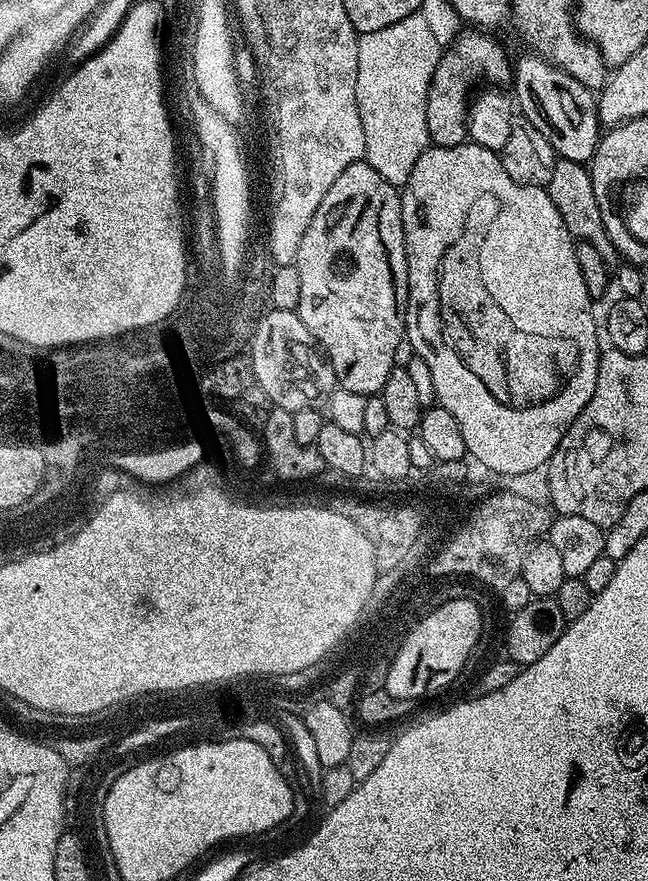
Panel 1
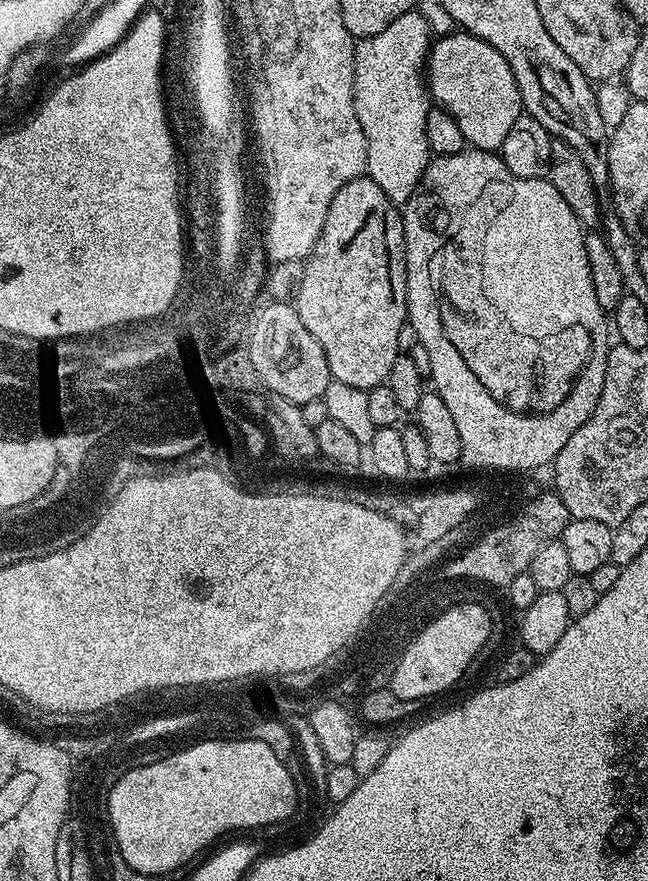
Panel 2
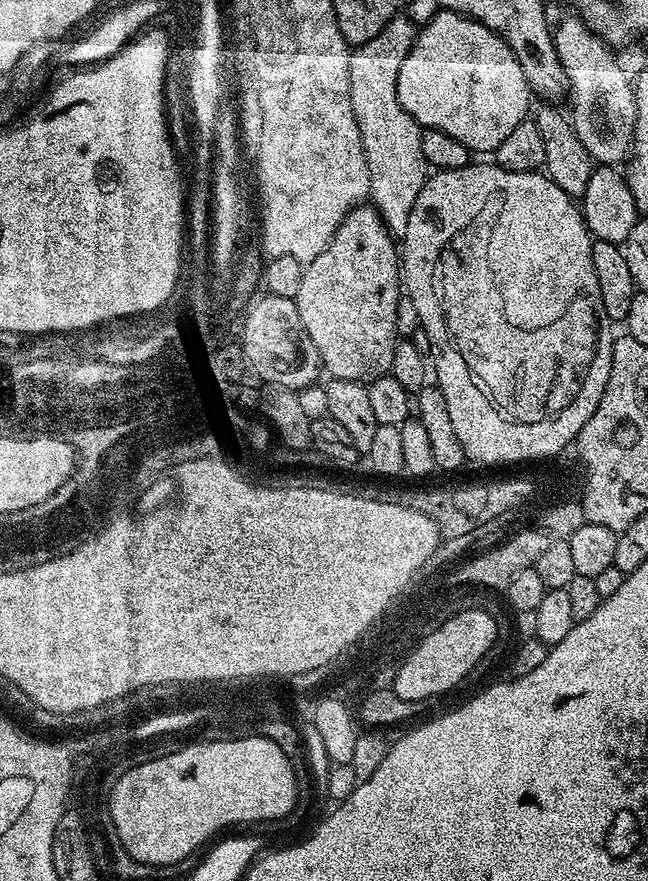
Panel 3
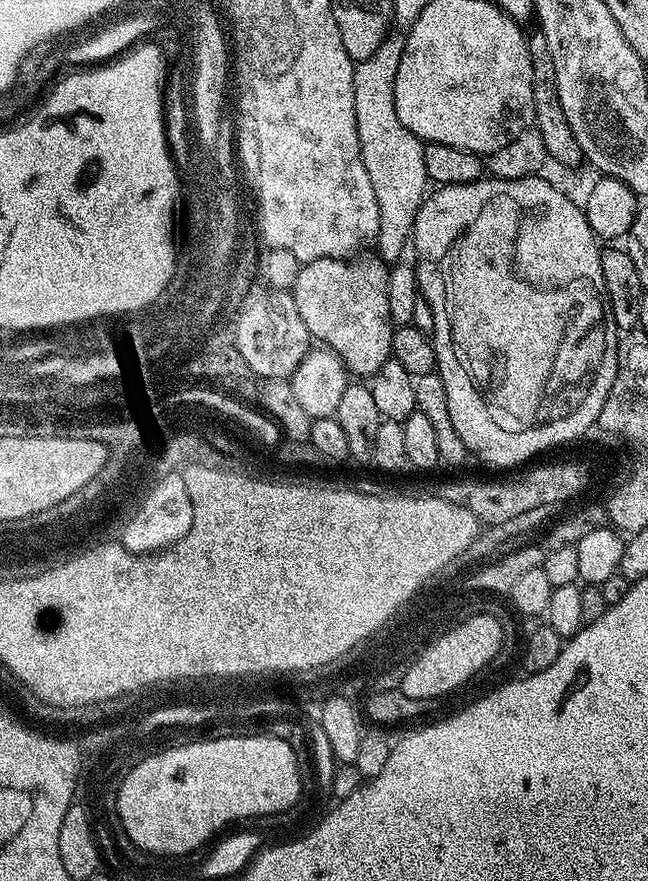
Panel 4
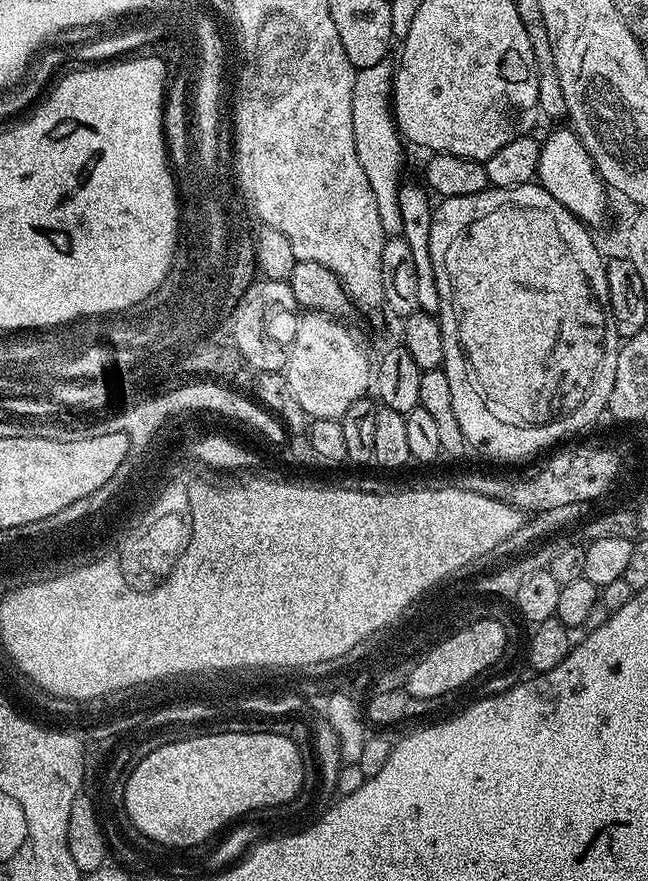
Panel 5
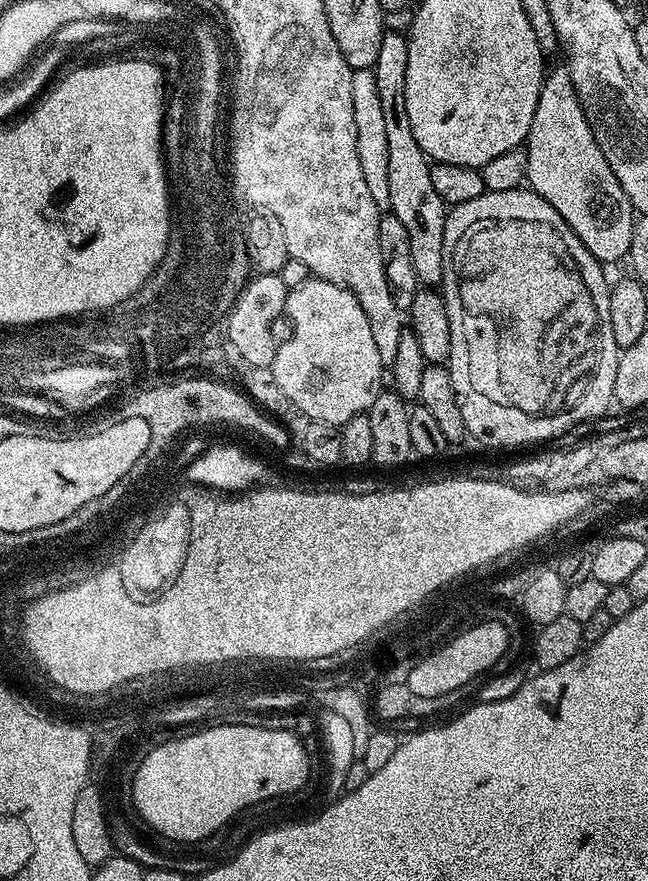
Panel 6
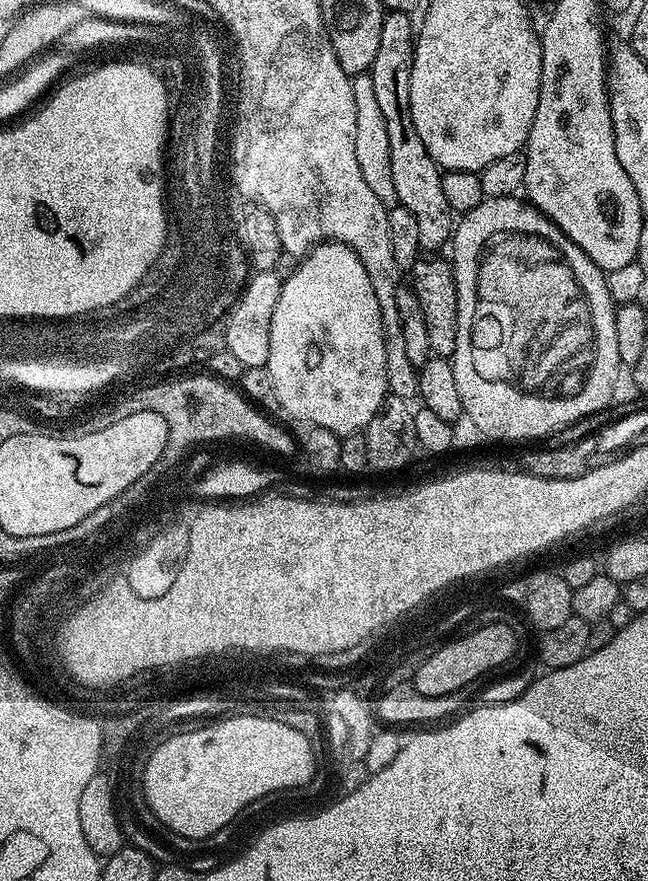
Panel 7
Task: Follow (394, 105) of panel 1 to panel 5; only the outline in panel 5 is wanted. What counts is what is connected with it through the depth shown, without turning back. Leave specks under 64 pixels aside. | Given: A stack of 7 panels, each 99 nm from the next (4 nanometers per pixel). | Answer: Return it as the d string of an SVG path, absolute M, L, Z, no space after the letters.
M391 59L378 62L378 66L366 66L359 69L354 78L354 98L350 98L350 115L354 118L354 150L358 150L358 162L374 190L374 202L378 206L378 219L382 221L382 230L389 237L399 237L402 233L402 210L398 208L398 190L402 183L400 175L404 172L405 141L396 127L396 117L392 115L392 78L394 64Z

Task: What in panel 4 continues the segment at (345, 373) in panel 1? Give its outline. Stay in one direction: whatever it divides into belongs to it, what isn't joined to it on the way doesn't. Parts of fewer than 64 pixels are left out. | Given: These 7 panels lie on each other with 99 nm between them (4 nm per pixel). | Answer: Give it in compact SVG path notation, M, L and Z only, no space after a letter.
M322 258L301 263L298 282L294 282L290 291L298 306L298 314L302 314L302 322L306 322L306 330L312 335L313 341L338 354L353 377L371 378L378 366L382 366L382 362L391 357L394 323L387 298L389 269L379 259L360 259Z

